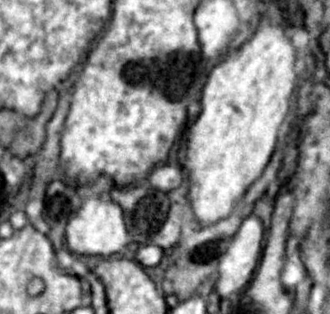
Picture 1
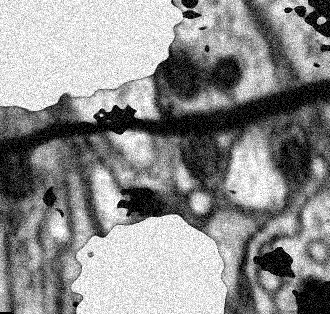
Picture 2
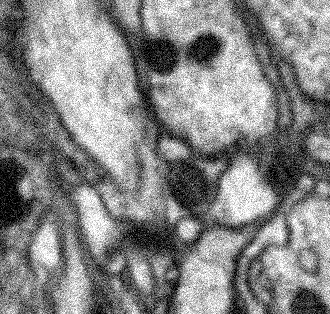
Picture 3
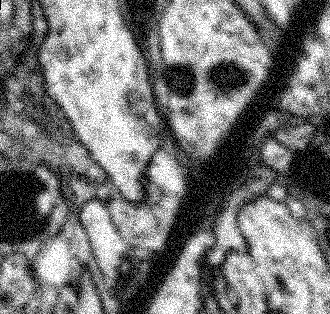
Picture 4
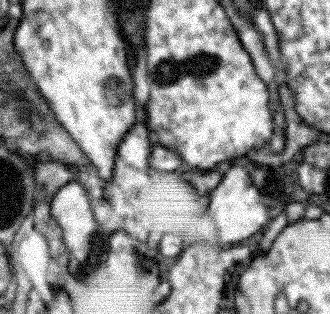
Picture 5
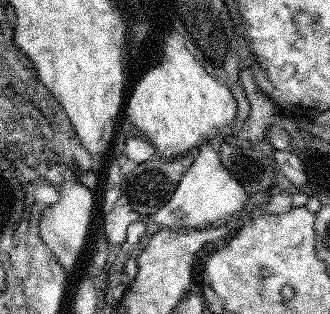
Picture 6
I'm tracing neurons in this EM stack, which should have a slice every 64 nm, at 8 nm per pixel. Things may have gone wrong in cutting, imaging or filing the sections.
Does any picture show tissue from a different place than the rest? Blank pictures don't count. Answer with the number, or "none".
none

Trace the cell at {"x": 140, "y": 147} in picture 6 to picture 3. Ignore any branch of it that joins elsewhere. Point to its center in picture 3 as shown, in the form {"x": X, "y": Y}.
{"x": 174, "y": 150}

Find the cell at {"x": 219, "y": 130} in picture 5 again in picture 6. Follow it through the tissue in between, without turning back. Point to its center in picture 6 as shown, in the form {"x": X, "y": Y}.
{"x": 165, "y": 91}

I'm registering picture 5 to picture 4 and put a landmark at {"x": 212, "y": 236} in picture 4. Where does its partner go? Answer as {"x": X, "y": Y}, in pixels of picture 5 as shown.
{"x": 244, "y": 254}

